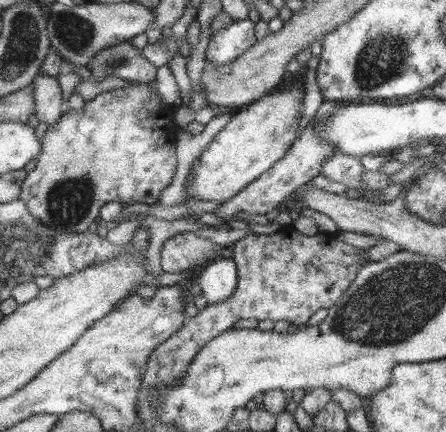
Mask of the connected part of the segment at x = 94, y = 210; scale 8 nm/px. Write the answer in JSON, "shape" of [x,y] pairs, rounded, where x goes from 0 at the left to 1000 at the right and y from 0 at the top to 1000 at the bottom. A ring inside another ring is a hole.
{"shape":[[[307,192],[291,204],[276,204],[274,208],[253,208],[251,213],[231,213],[211,231],[195,234],[191,245],[177,255],[157,255],[146,262],[132,278],[132,285],[112,296],[99,315],[99,356],[90,361],[81,391],[63,400],[54,417],[49,435],[47,463],[56,463],[65,475],[65,488],[74,498],[87,502],[96,516],[126,528],[128,532],[146,537],[191,537],[209,523],[209,514],[229,500],[229,486],[235,472],[253,468],[271,468],[280,472],[312,472],[330,470],[348,475],[361,468],[359,458],[365,456],[368,442],[388,426],[392,407],[401,398],[401,359],[399,359],[399,324],[408,310],[410,299],[392,282],[392,264],[401,252],[388,250],[365,236],[365,222],[357,218],[357,208],[345,204],[339,192]]]}

